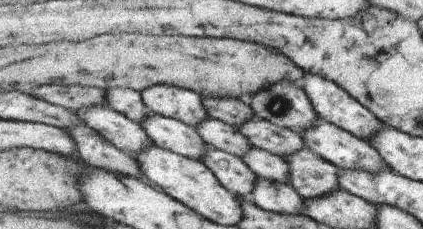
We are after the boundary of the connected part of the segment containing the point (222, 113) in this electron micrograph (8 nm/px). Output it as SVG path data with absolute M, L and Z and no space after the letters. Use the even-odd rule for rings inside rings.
M209 97L203 98L203 101L206 102L206 109L211 118L230 123L237 128L249 123L256 116L254 109L251 109L251 105L244 99Z

